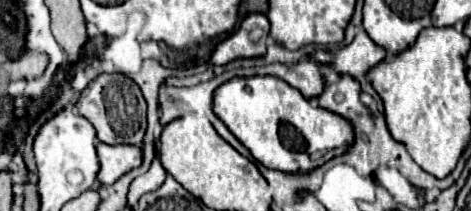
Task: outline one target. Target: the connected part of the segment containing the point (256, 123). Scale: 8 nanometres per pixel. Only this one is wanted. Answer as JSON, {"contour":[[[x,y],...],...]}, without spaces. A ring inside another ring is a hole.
{"contour":[[[254,75],[254,77],[232,77],[214,89],[212,109],[218,119],[250,149],[252,157],[268,169],[278,169],[284,173],[306,173],[314,167],[324,165],[332,157],[338,157],[348,151],[354,141],[352,123],[344,117],[330,113],[322,107],[312,107],[298,89],[290,87],[286,81],[272,75]]]}

